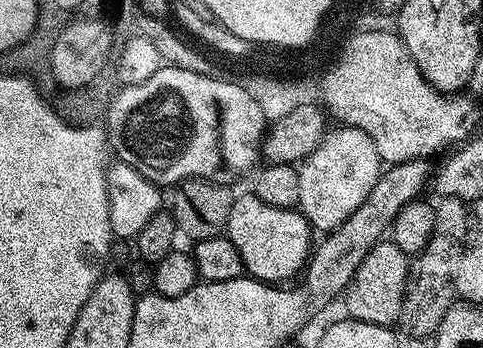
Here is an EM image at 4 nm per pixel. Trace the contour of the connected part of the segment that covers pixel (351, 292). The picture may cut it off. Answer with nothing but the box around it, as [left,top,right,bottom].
[345,239,409,326]

